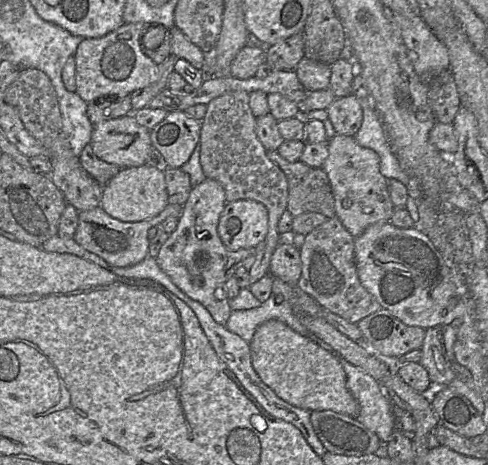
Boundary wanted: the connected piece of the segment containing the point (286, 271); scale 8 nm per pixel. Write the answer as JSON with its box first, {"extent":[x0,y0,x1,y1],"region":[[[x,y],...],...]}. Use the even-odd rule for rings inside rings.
{"extent":[269,233,302,285],"region":[[[294,233],[280,234],[280,244],[270,260],[269,273],[274,278],[296,285],[301,276],[302,262],[300,248],[294,245]]]}

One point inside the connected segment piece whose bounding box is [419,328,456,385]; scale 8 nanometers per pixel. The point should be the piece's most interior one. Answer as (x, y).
(432, 359)

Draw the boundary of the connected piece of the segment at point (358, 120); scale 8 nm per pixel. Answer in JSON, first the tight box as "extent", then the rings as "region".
{"extent":[326,94,363,135],"region":[[[355,94],[335,99],[326,110],[336,134],[356,135],[363,120],[363,112]]]}

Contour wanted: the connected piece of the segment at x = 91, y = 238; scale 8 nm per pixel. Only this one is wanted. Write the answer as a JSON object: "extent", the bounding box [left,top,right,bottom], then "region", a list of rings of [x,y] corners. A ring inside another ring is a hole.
{"extent":[73,204,182,267],"region":[[[168,204],[159,214],[150,219],[139,222],[123,222],[110,216],[98,206],[78,213],[78,226],[73,238],[84,249],[105,260],[109,267],[132,266],[148,256],[149,229],[161,224],[168,217],[179,218],[182,207],[176,204]]]}

